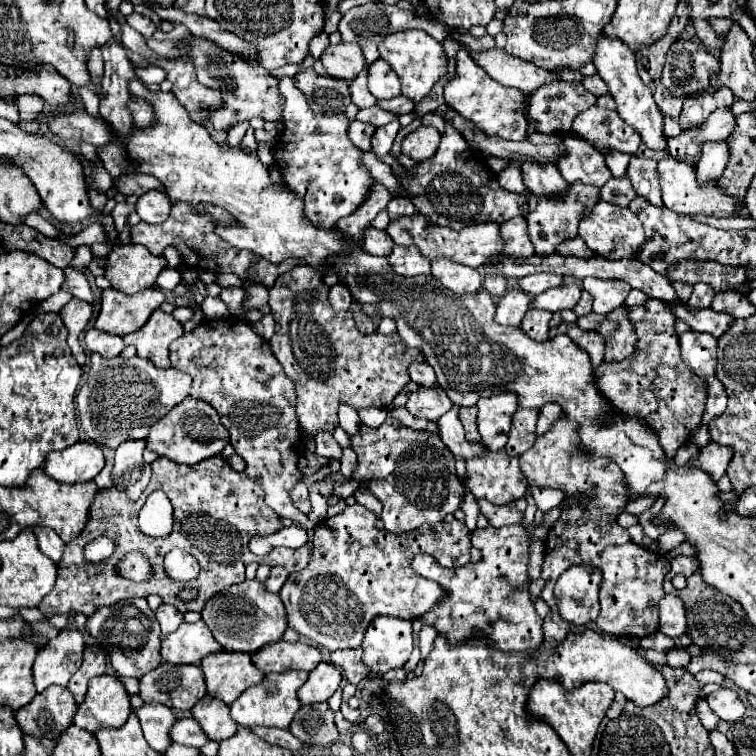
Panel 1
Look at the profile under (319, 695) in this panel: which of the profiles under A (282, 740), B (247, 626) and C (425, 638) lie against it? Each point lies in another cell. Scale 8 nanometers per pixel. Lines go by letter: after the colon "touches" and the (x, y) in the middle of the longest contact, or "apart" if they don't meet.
A: apart
B: apart
C: apart

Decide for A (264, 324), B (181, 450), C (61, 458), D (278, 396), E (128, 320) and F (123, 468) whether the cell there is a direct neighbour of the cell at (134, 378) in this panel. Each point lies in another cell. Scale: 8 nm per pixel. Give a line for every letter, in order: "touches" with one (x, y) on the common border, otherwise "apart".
A: apart
B: touches (165, 415)
C: touches (94, 443)
D: touches (187, 374)
E: apart
F: touches (129, 440)

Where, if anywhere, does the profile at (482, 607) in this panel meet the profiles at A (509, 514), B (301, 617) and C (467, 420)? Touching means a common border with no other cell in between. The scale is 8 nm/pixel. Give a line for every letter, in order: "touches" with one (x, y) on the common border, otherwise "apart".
A: touches (505, 525)
B: touches (430, 578)
C: apart

